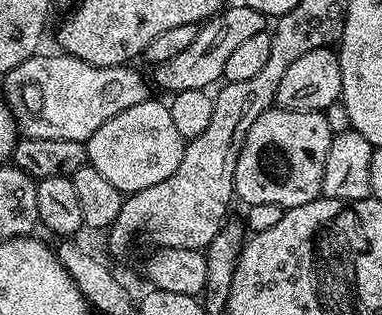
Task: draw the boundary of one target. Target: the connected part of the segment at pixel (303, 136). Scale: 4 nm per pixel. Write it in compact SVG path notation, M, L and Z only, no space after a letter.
M271 108L267 112L263 112L263 116L259 116L259 120L255 120L255 124L251 124L243 148L239 152L233 181L234 195L238 199L242 198L246 207L255 204L275 204L282 208L302 206L322 197L323 168L327 164L327 152L331 148L333 136L322 111L295 112L294 110Z

